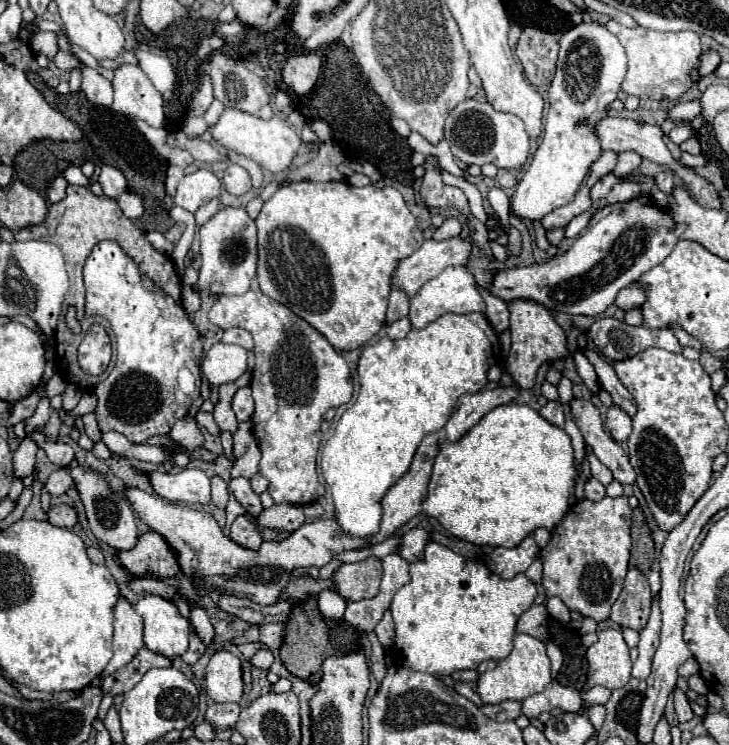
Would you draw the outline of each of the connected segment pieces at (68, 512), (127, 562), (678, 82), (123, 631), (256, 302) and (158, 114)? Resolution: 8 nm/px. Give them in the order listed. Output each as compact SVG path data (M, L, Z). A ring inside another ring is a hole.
M59 504L47 510L47 522L59 528L73 528L77 524L77 514L71 506Z
M153 530L141 534L135 548L119 550L117 556L133 578L175 578L181 572L177 552Z
M609 20L607 30L613 32L619 42L623 44L629 64L627 64L627 74L621 84L623 92L633 94L633 96L649 96L649 98L671 98L677 100L681 92L689 90L691 80L689 72L693 68L699 68L699 54L701 54L701 42L697 32L693 30L683 30L683 32L655 32L655 30L645 30L641 26L637 28L627 28L621 26L613 20Z
M119 596L119 602L115 606L113 658L105 666L103 676L109 676L111 672L127 664L141 646L143 646L143 620L133 610L133 606L123 596Z
M253 280L251 290L241 296L217 296L209 310L209 320L221 330L243 328L253 336L257 362L251 380L255 400L251 424L261 448L259 472L269 480L271 498L275 504L287 502L295 506L317 502L325 494L315 466L323 414L329 408L347 404L353 396L347 362L333 350L321 332L293 314L287 306L265 296L257 280Z
M119 64L113 72L113 110L133 120L145 120L153 128L163 128L163 96L147 80L147 74L133 64Z

